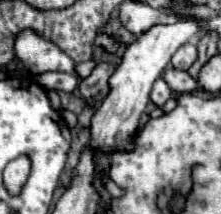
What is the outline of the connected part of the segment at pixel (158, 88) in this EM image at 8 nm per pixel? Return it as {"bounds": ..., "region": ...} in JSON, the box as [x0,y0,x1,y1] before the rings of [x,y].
{"bounds":[151,78,173,106],"region":[[[157,78],[155,84],[153,84],[153,90],[151,90],[153,104],[155,106],[163,106],[171,96],[173,96],[173,90],[169,88],[169,84],[163,78]]]}

